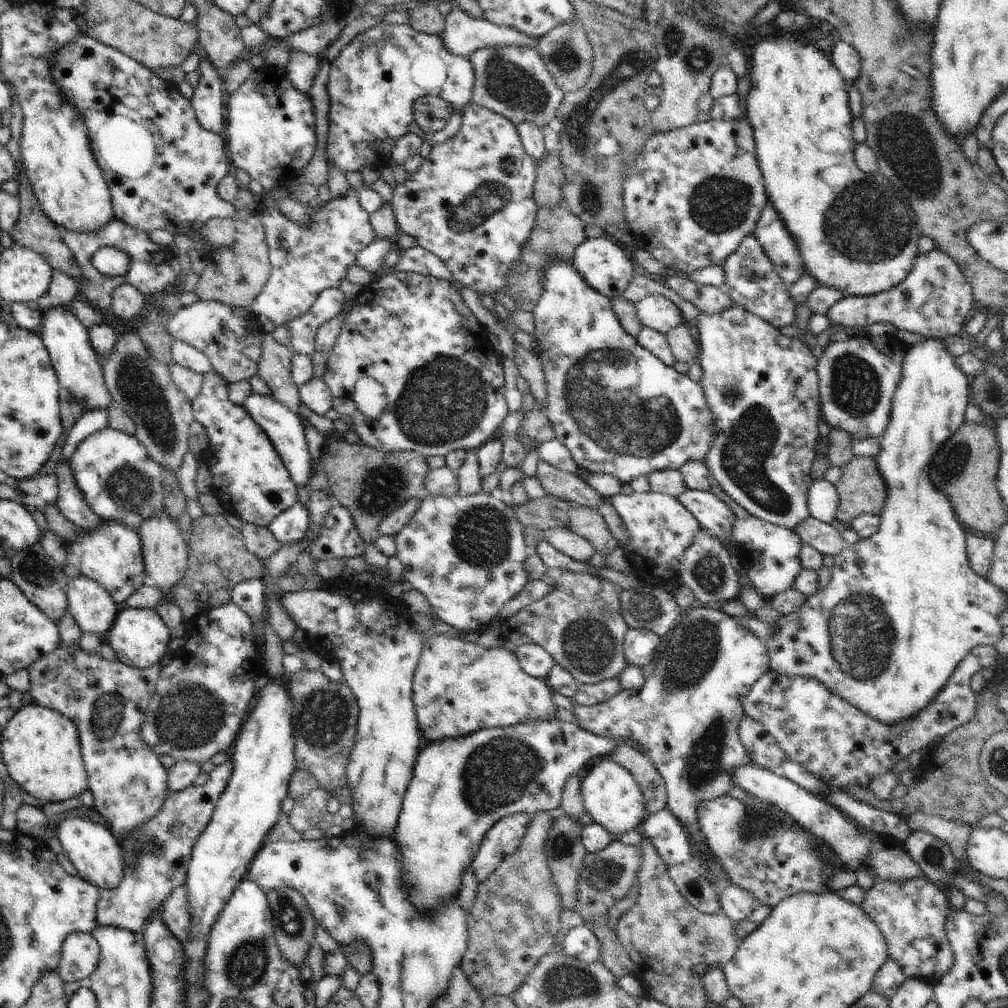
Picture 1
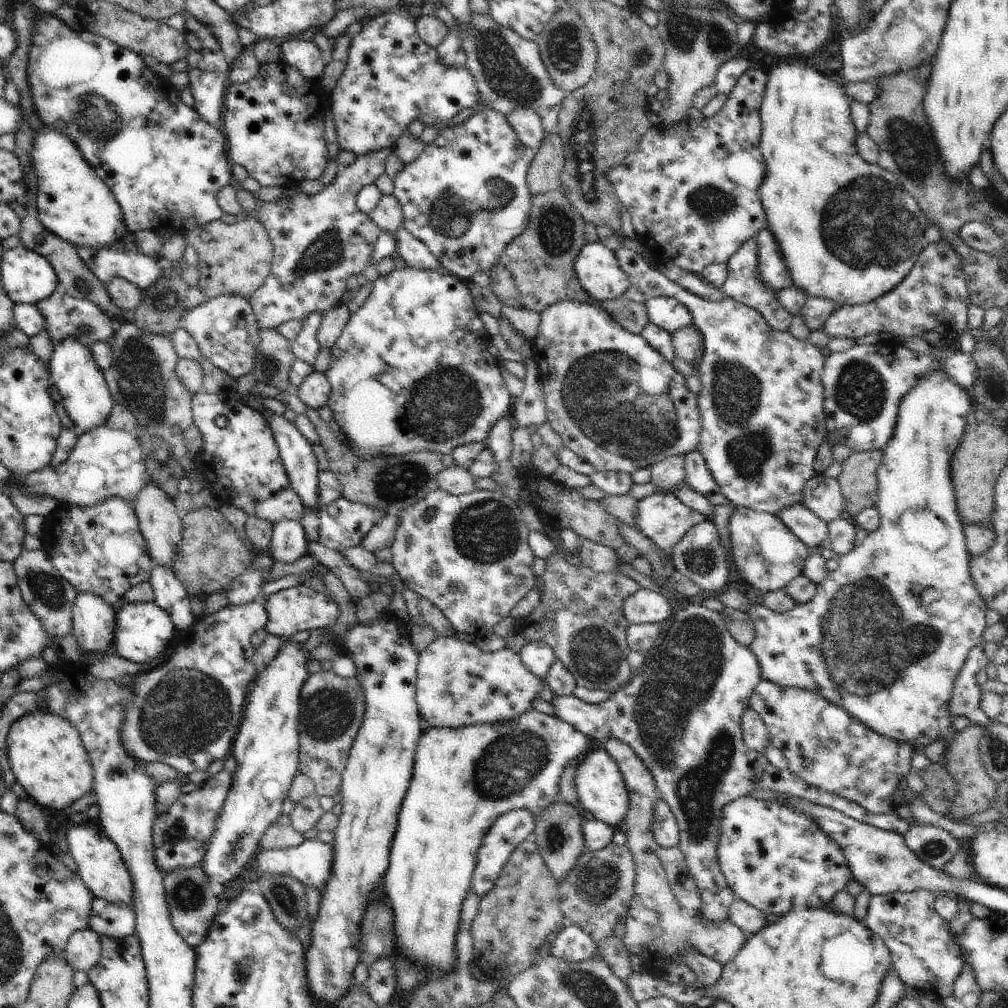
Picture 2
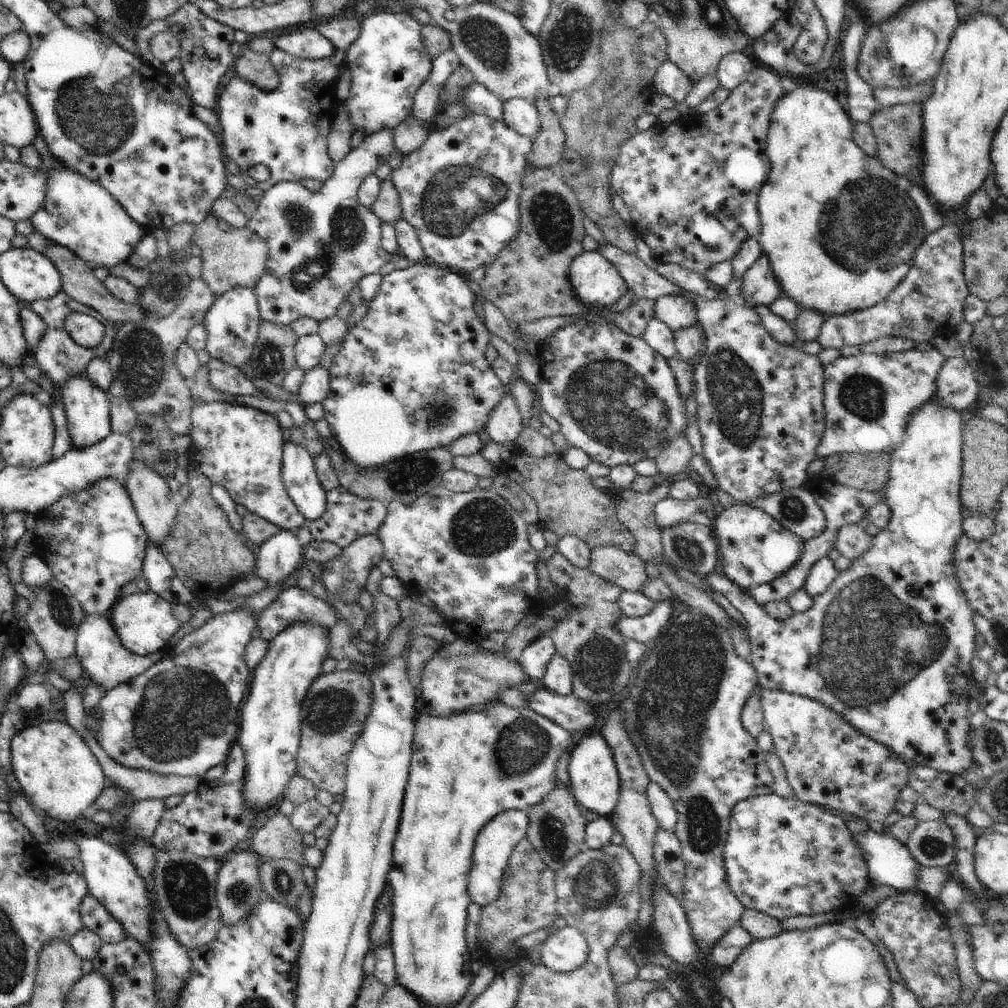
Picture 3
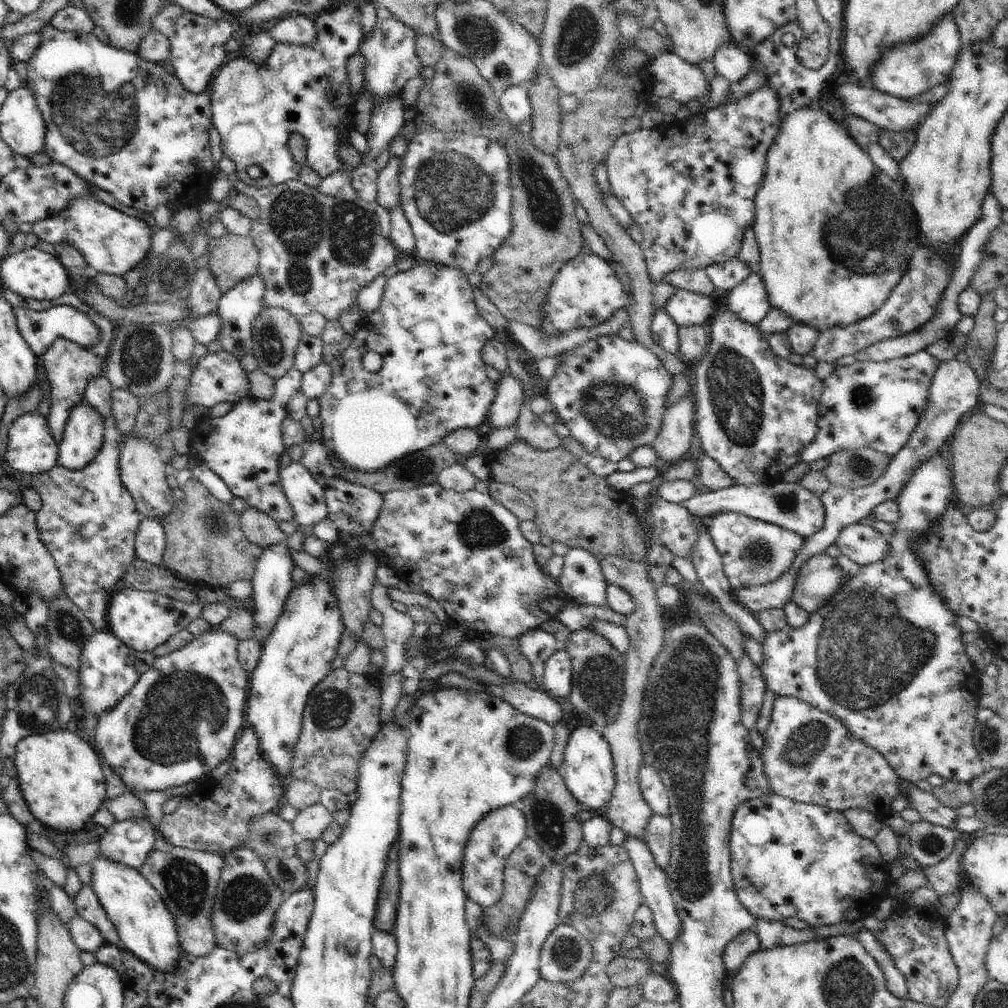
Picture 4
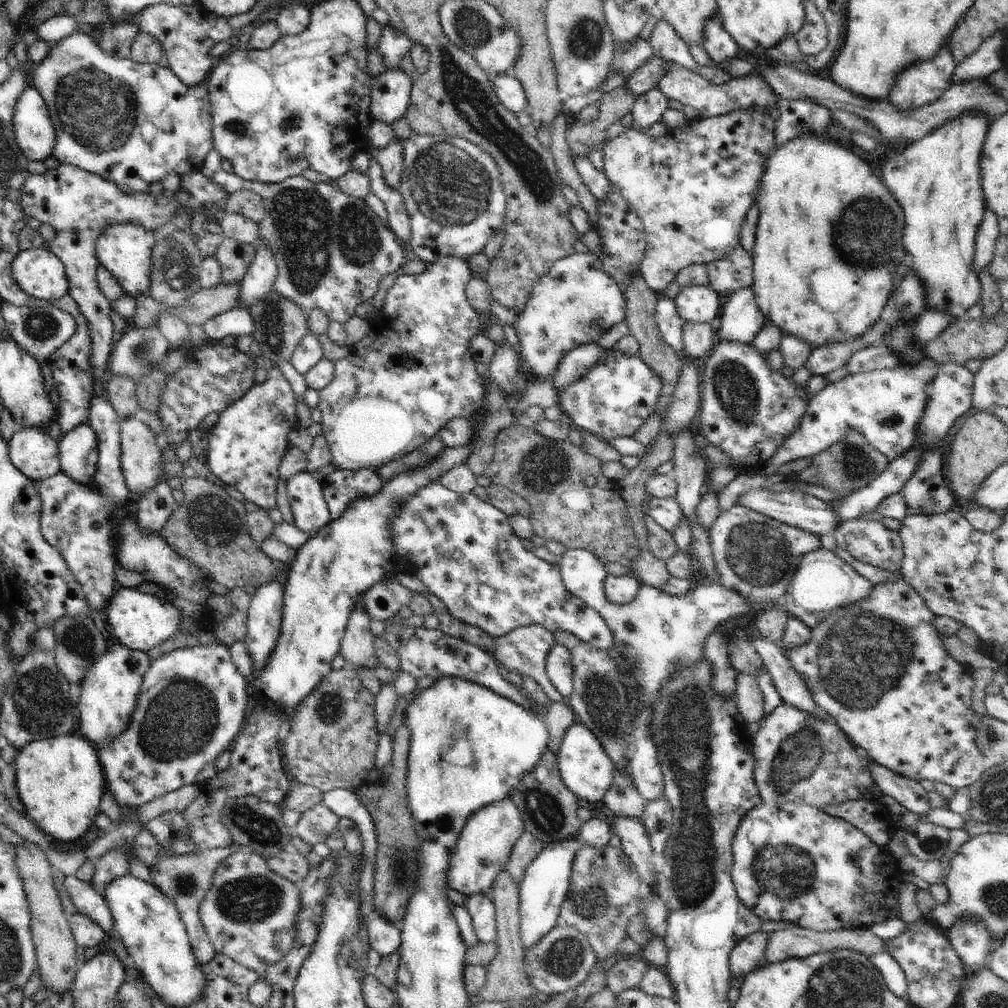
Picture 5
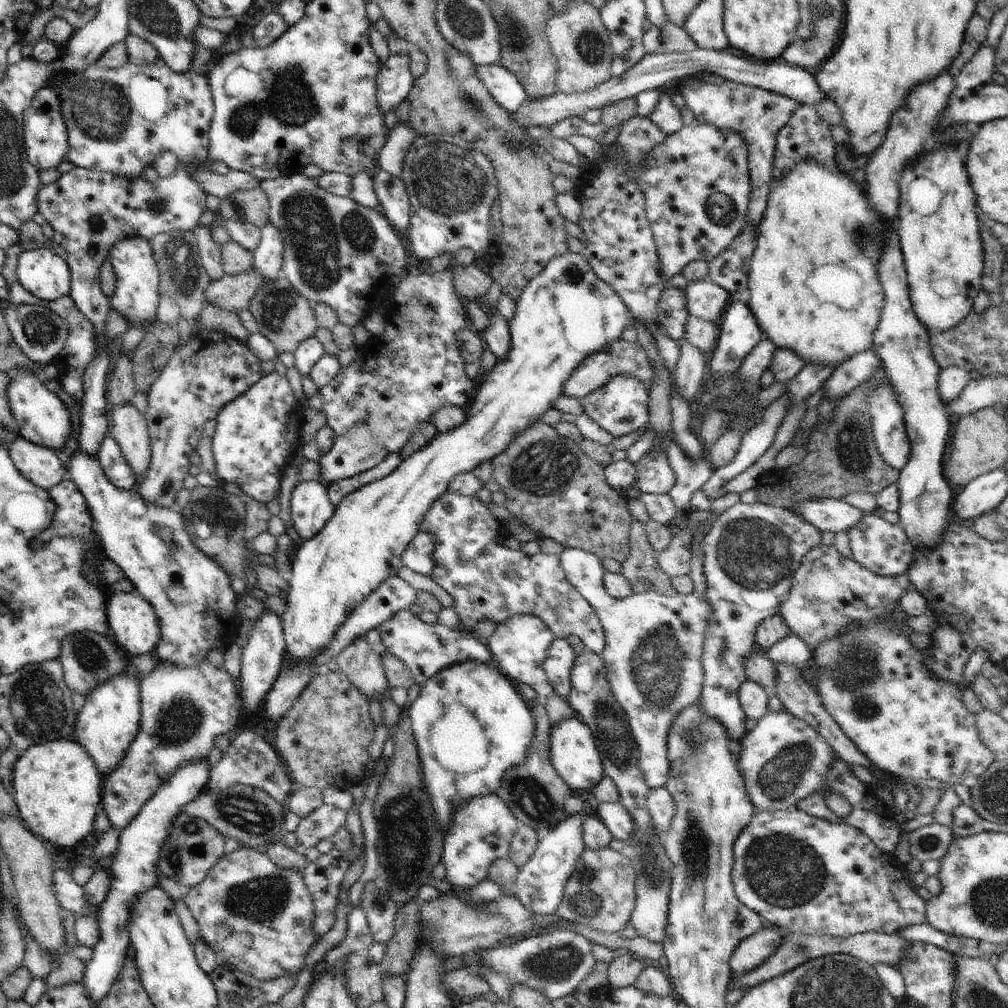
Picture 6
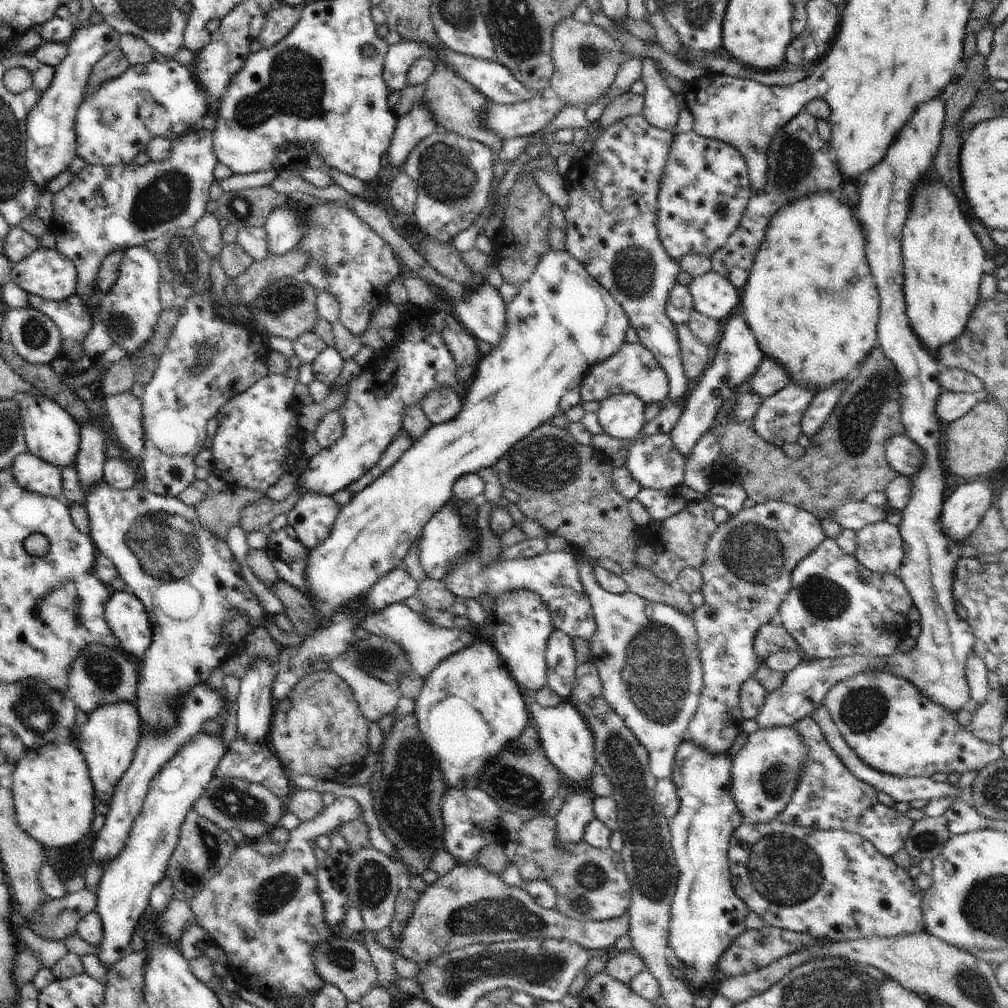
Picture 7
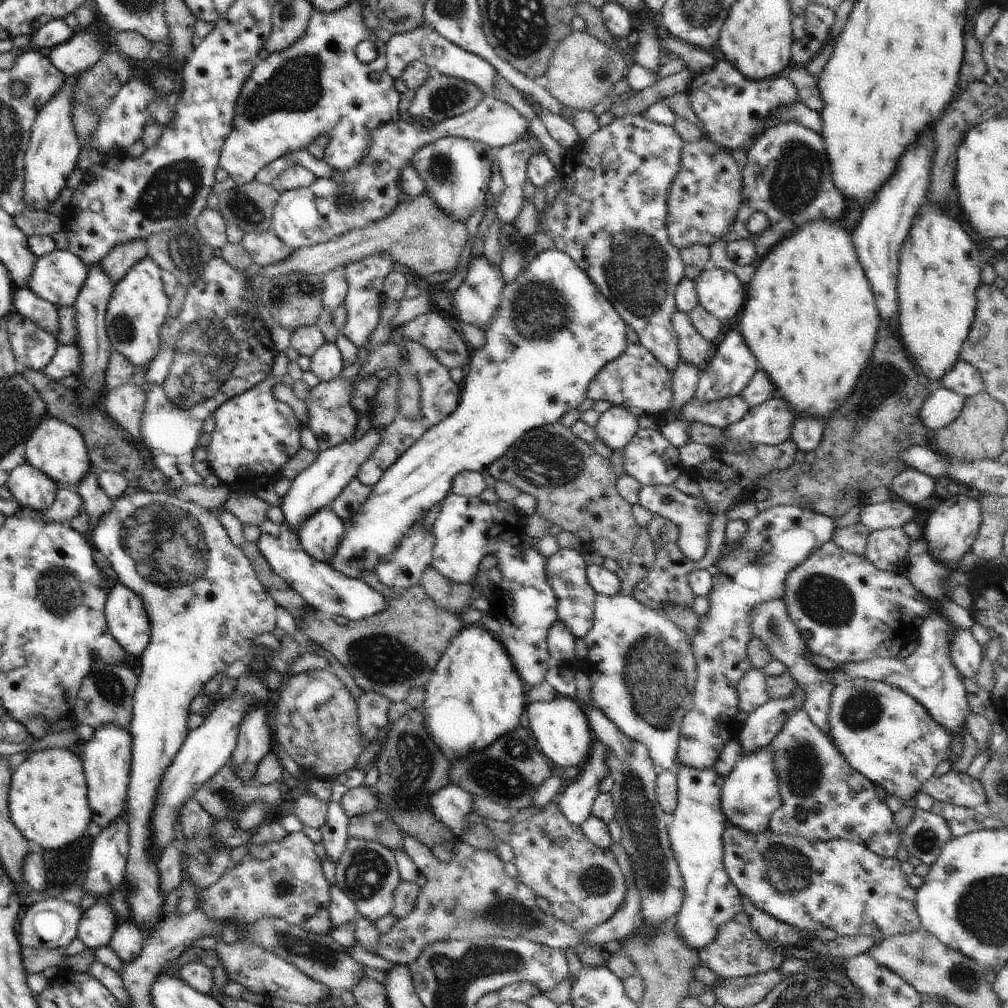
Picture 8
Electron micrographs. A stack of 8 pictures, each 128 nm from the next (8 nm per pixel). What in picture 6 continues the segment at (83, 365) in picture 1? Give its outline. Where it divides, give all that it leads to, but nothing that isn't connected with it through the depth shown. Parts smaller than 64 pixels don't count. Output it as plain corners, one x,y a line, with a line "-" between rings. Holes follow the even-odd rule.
74,452
68,468
66,477
74,482
88,503
92,530
102,550
114,564
120,566
125,578
132,582
134,592
144,597
160,620
160,642
149,653
150,656
160,664
170,662
180,668
198,668
206,660
208,652
216,649
225,650
236,644
236,633
241,623
241,616
236,612
240,596
232,590
233,579
224,572
224,568
194,546
184,526
184,514
172,510
171,506
164,508
148,504
140,496
137,488
116,488
108,482
97,456

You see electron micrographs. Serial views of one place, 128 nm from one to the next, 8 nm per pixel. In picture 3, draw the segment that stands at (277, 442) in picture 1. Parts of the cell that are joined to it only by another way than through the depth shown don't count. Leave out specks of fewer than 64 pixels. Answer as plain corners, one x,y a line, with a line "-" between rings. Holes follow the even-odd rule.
284,443
282,480
288,496
307,523
318,520
326,510
327,492
314,470
314,457
304,446

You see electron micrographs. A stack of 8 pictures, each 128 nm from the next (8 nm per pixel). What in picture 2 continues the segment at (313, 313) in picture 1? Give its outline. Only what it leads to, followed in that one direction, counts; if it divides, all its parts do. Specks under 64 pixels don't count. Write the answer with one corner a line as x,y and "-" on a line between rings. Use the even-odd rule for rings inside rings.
314,312
306,316
302,321
302,330
297,338
292,342
292,352
295,357
310,366
316,362
316,356
320,352
321,346
318,342
317,332
323,318
320,312

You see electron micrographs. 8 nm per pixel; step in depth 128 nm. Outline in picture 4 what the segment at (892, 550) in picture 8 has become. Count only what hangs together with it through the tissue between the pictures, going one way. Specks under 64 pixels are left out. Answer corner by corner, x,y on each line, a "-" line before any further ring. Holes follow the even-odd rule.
869,522
852,523
846,526
836,538
836,546
842,555
868,566
884,560
890,552
891,534
883,534

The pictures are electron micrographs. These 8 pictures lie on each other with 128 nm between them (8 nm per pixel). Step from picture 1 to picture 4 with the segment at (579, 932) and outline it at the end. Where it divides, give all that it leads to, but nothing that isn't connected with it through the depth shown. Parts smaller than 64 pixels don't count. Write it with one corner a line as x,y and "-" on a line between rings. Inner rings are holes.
560,924
541,948
540,976
554,984
578,980
592,960
591,944
572,926

